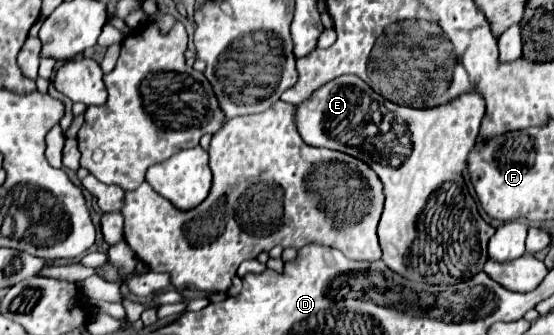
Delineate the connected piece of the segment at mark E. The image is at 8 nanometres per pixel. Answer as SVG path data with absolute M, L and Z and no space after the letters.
M342 75L324 87L316 89L306 101L296 105L296 127L300 137L316 147L328 147L366 161L384 183L384 213L378 225L378 239L382 261L390 271L404 275L410 281L424 281L430 285L458 283L482 271L488 259L488 239L494 227L488 225L472 199L462 171L468 167L468 155L478 137L480 121L484 117L484 99L476 93L464 93L448 105L432 109L412 109L396 105L374 89L370 89L356 75Z

